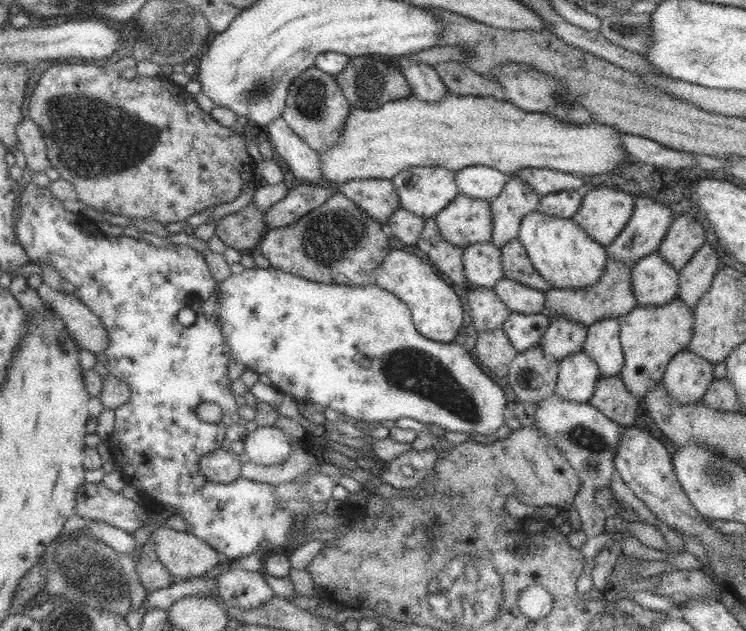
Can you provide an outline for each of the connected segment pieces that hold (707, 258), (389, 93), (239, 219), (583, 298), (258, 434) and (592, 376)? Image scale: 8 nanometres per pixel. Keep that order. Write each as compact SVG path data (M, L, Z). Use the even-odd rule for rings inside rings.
M704 244L682 268L678 277L678 296L688 308L695 309L700 297L712 286L718 272L718 256L712 246Z
M372 55L351 57L346 68L336 76L336 82L351 106L356 108L380 108L386 102L413 94L406 77L395 63Z
M244 207L243 210L220 219L217 225L215 235L226 247L238 251L256 247L268 230L265 214L250 207Z
M608 257L602 278L594 286L582 288L554 288L546 291L545 316L560 316L579 323L588 328L592 324L606 318L622 318L638 306L634 290L632 290L632 265L622 265Z
M277 426L258 427L246 435L243 443L244 459L263 466L283 464L291 454L286 432Z
M586 351L574 352L560 361L555 394L562 400L589 402L601 376L598 364Z

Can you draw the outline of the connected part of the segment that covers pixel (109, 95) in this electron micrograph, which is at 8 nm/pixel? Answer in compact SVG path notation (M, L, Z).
M83 62L81 64L63 64L50 66L40 77L36 87L34 88L33 94L30 97L30 108L28 110L29 116L34 122L38 123L38 126L42 129L42 132L46 138L50 140L52 143L48 143L47 152L49 154L48 158L50 163L52 163L52 167L55 168L60 178L70 182L75 187L77 197L80 201L86 203L88 207L92 207L98 212L102 213L112 213L114 215L121 215L125 217L129 217L130 219L150 219L164 225L168 225L169 223L178 223L187 221L188 218L193 216L194 214L198 214L200 212L206 211L207 208L214 208L220 206L220 204L230 203L231 201L236 201L243 192L243 189L252 181L255 181L254 173L257 168L257 165L254 163L252 156L248 153L246 149L246 140L244 139L244 134L240 134L238 131L235 131L234 128L224 127L220 125L212 115L205 113L200 109L198 103L196 103L195 95L192 95L186 91L184 85L179 85L175 83L174 80L170 80L169 78L165 78L164 75L156 76L156 77L148 77L137 75L134 79L128 80L125 77L122 77L120 72L108 67L108 66L96 66L93 62Z

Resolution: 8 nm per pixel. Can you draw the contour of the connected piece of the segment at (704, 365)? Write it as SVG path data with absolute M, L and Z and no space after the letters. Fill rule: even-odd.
M682 350L668 363L663 379L672 404L701 402L714 378L715 364Z

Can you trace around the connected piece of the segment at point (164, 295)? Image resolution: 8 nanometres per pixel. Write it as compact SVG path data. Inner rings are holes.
M32 182L24 188L16 208L20 210L16 236L29 261L40 265L39 260L44 259L52 264L62 278L78 289L79 299L106 328L108 347L103 353L108 358L108 372L130 388L130 399L115 410L114 430L107 440L112 461L127 484L166 507L173 506L174 512L186 520L186 531L206 541L222 555L224 562L255 553L264 539L269 541L269 545L263 555L286 552L291 548L288 542L294 540L296 531L302 531L300 522L304 516L280 506L280 500L274 498L274 485L257 484L255 480L216 484L206 480L199 470L200 457L223 446L226 429L240 419L231 389L232 380L228 378L232 352L219 324L219 282L210 273L203 254L190 246L164 248L130 236L105 236L96 221L66 211L64 204L52 195L48 187L39 188ZM182 308L191 308L196 314L196 321L188 328L182 326L176 317ZM202 402L215 402L222 407L222 420L214 424L200 420L196 407Z

